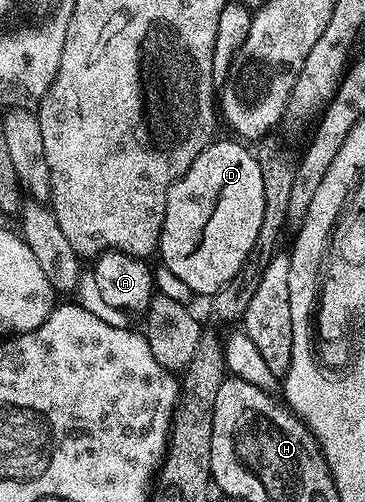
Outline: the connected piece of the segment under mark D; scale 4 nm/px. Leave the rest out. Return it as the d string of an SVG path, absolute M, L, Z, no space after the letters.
M233 141L211 142L168 192L157 253L162 254L161 265L184 280L194 296L212 296L224 288L240 272L256 236L260 236L260 220L264 220L260 164L253 149L245 150L241 141Z

